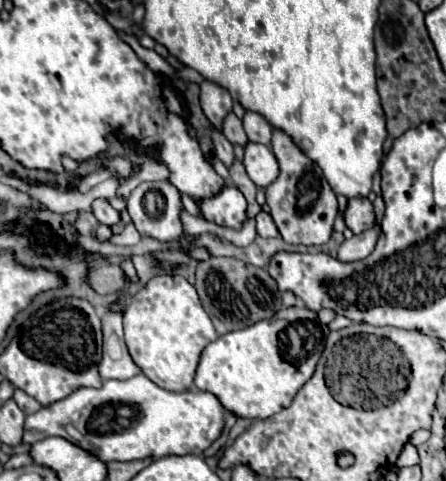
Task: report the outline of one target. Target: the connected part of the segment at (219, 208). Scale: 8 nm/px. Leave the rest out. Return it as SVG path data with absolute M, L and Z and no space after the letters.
M224 186L224 194L208 198L208 202L196 202L200 216L218 226L240 230L246 220L246 198L236 186Z

